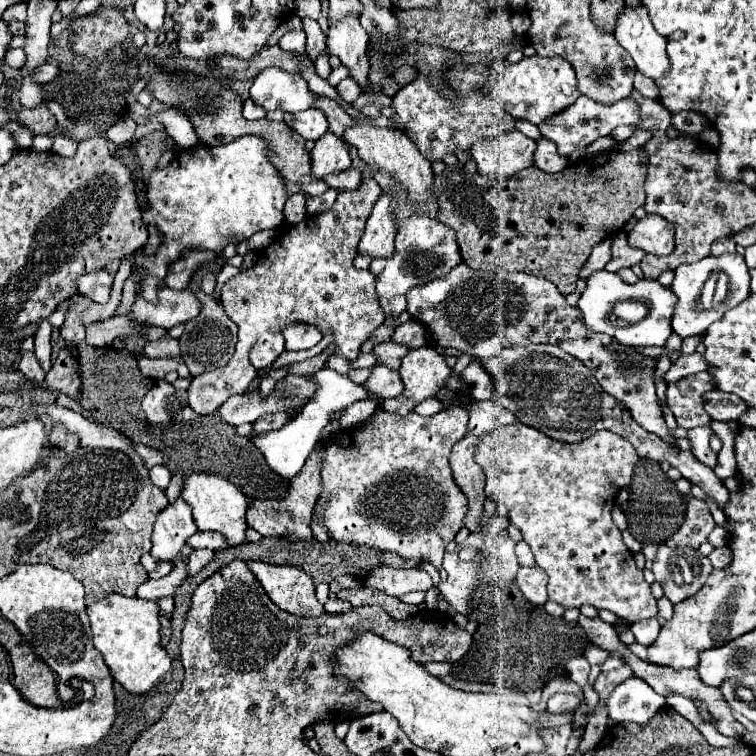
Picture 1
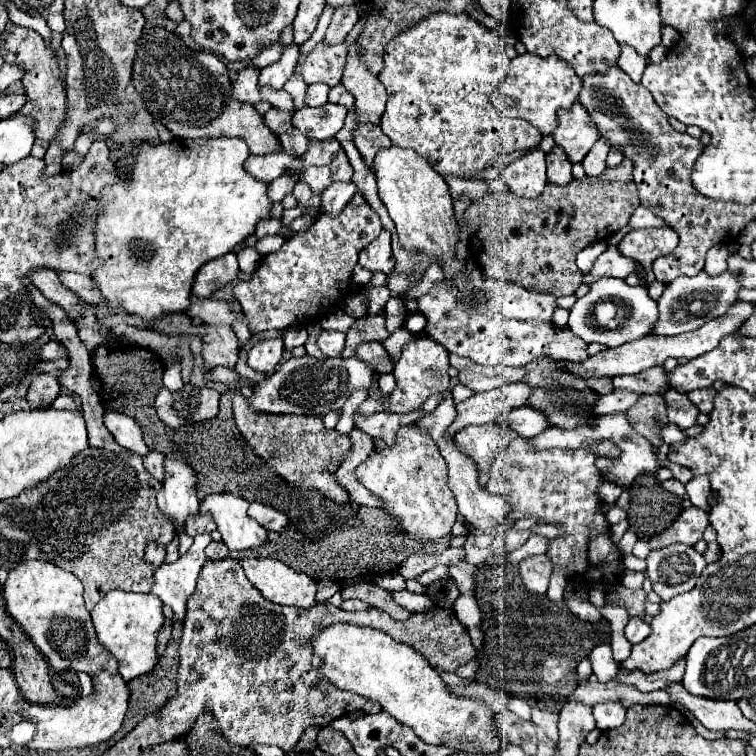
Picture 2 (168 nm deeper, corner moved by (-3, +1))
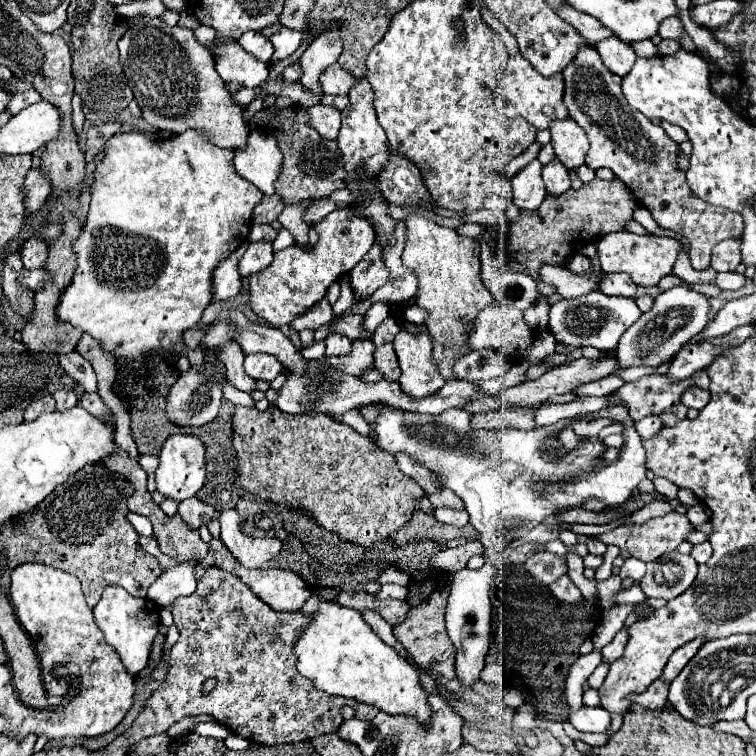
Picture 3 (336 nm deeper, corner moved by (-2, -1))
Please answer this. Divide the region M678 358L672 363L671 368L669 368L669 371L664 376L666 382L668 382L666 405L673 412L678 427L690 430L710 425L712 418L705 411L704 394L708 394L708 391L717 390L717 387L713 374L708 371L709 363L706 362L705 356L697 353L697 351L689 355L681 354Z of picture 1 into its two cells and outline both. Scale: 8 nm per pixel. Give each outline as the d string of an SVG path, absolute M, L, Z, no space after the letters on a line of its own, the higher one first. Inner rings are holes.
M697 351L689 355L681 354L678 358L672 363L671 368L669 368L669 371L664 376L668 383L677 381L687 375L707 371L709 368L709 363L706 362L705 356L697 353Z
M708 370L668 383L666 390L666 405L673 412L678 427L690 430L712 423L711 416L705 411L704 394L717 387Z

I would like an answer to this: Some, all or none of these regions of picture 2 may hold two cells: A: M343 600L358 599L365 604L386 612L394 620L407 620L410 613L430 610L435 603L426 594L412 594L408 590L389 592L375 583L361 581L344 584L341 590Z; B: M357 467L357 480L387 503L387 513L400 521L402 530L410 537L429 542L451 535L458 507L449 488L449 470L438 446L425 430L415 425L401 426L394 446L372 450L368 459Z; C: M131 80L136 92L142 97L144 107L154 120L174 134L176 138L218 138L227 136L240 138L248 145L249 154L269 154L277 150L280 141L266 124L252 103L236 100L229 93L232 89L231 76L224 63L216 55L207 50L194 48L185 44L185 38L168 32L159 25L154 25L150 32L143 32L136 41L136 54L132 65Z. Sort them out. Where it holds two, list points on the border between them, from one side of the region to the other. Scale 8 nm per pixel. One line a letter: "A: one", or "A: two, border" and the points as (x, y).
A: two, border (391, 592), (393, 598), (410, 612)
B: one
C: one

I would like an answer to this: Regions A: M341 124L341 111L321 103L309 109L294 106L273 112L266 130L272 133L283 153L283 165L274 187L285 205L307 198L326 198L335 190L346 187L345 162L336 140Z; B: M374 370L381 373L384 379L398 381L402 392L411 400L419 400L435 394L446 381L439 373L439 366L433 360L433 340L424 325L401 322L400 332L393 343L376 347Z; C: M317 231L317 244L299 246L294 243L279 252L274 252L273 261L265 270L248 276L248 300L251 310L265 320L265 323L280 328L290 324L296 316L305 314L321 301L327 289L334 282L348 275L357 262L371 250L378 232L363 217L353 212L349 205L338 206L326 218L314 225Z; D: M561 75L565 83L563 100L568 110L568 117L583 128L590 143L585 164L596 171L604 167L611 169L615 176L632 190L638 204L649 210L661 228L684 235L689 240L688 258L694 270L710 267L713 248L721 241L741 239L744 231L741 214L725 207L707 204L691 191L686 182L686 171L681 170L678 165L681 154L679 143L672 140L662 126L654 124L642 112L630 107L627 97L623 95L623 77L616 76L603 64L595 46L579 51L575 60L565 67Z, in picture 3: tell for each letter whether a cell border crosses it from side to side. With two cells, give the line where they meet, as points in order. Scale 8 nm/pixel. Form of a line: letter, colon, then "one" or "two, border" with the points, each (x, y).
A: two, border (308, 109), (304, 122), (324, 138), (335, 140)
B: two, border (393, 343), (392, 346), (399, 368), (398, 380)
C: one
D: one

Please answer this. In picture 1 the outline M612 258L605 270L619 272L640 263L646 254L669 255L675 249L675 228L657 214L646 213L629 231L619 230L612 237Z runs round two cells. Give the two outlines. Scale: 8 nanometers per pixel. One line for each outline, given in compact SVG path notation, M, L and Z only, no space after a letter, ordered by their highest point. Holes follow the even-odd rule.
M646 213L645 217L638 219L637 224L628 233L629 244L642 249L645 254L669 255L675 249L675 228L657 214Z
M619 230L612 237L612 258L607 263L605 270L609 272L619 272L623 268L631 268L632 265L640 263L641 259L646 255L642 249L632 247L629 244L628 232Z

